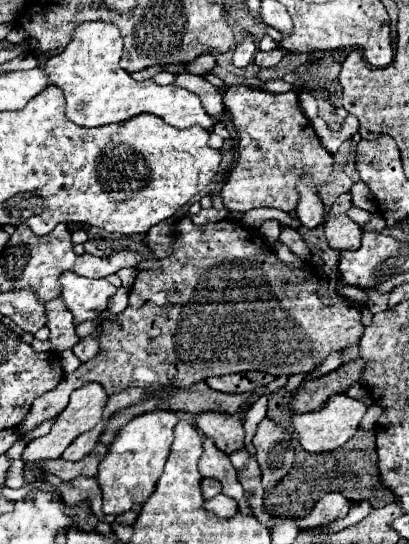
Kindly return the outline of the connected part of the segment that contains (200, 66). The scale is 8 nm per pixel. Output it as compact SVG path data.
M204 54L204 56L198 56L194 62L188 62L186 64L188 72L192 74L198 74L198 76L204 76L206 72L210 72L214 68L214 56L212 54Z

